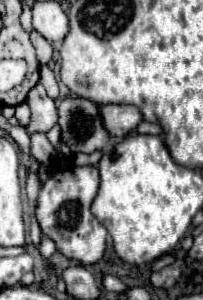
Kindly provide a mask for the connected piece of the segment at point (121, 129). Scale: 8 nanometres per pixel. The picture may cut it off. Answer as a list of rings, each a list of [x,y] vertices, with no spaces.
[[[101,105],[99,113],[103,117],[105,129],[113,137],[125,137],[141,121],[141,113],[133,105]]]

